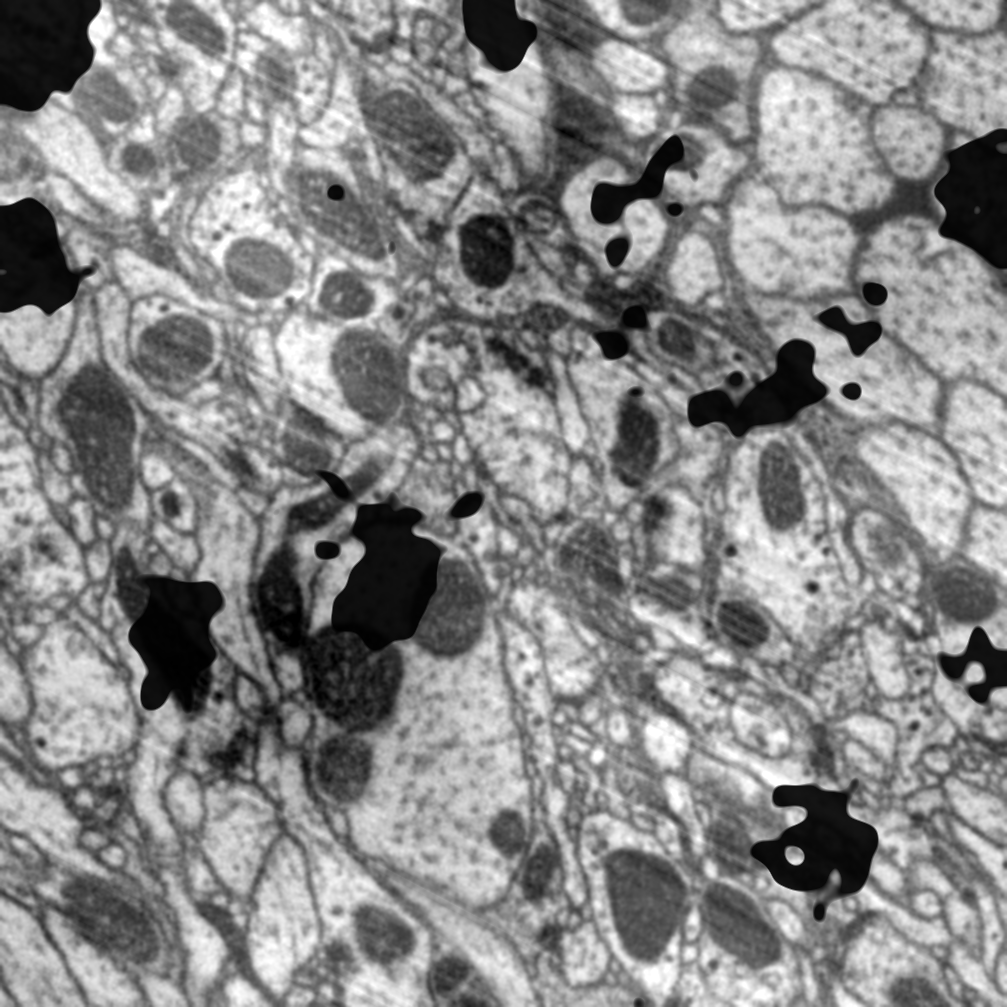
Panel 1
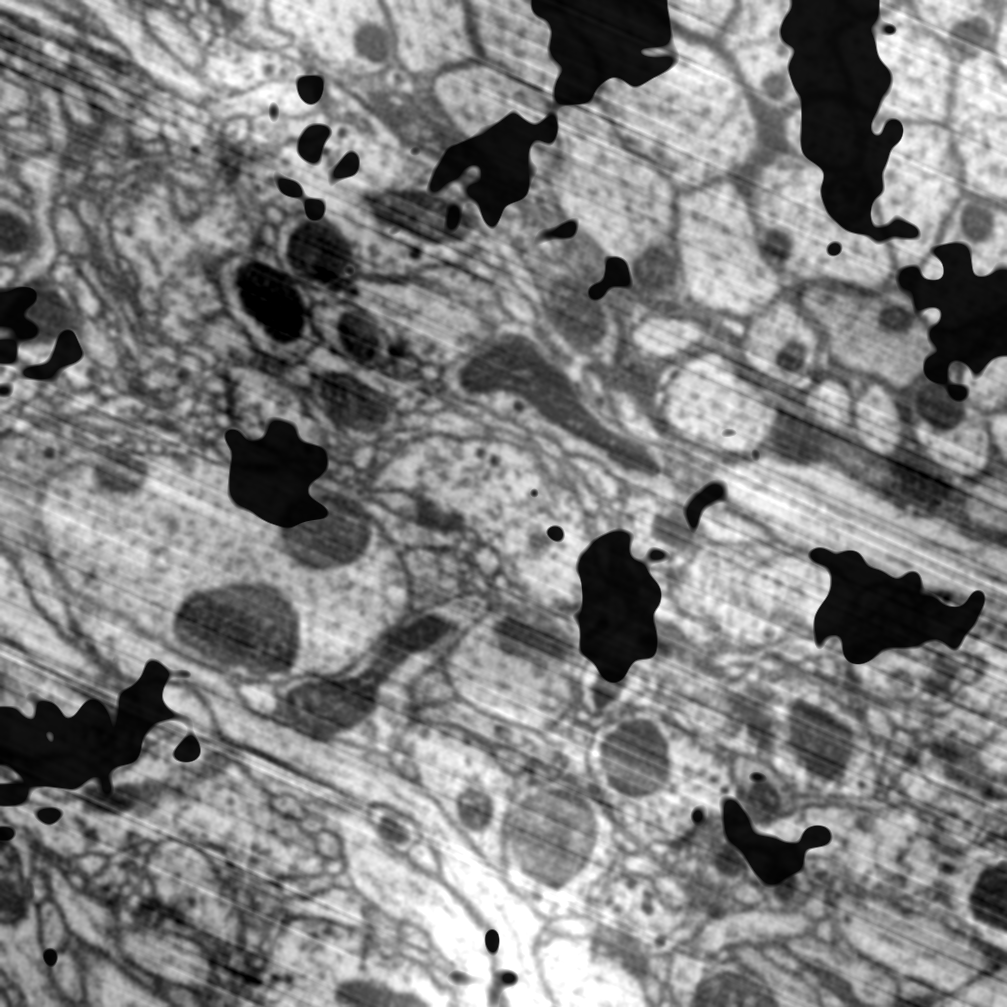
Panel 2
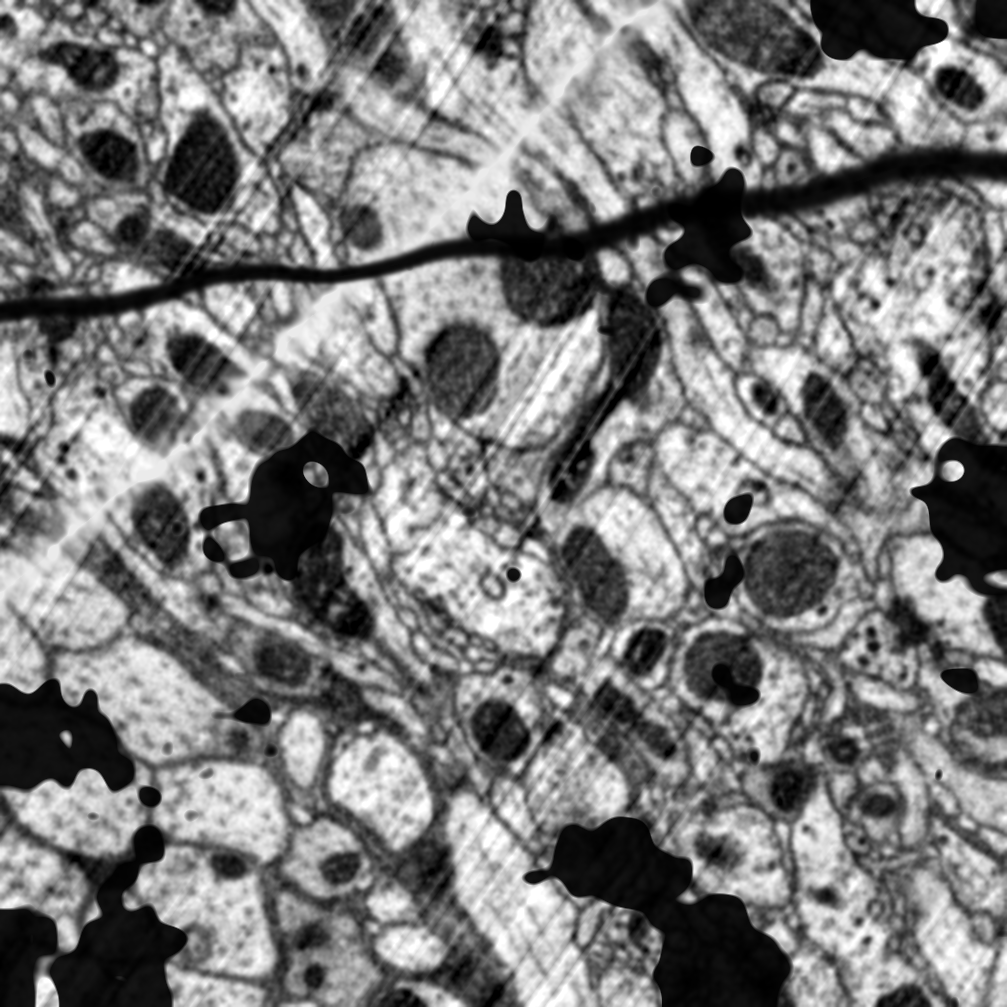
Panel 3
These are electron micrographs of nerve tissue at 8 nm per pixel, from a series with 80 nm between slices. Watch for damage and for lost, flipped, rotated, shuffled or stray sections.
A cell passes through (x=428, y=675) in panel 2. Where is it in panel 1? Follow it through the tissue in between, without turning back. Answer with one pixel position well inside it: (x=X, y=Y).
(x=309, y=454)

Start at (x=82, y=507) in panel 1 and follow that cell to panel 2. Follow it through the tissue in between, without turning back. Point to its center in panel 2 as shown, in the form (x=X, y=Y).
(x=348, y=906)

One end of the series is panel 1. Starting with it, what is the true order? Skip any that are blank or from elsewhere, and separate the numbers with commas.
1, 3, 2

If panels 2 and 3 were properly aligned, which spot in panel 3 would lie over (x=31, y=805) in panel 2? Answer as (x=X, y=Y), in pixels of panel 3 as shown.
(x=702, y=89)

